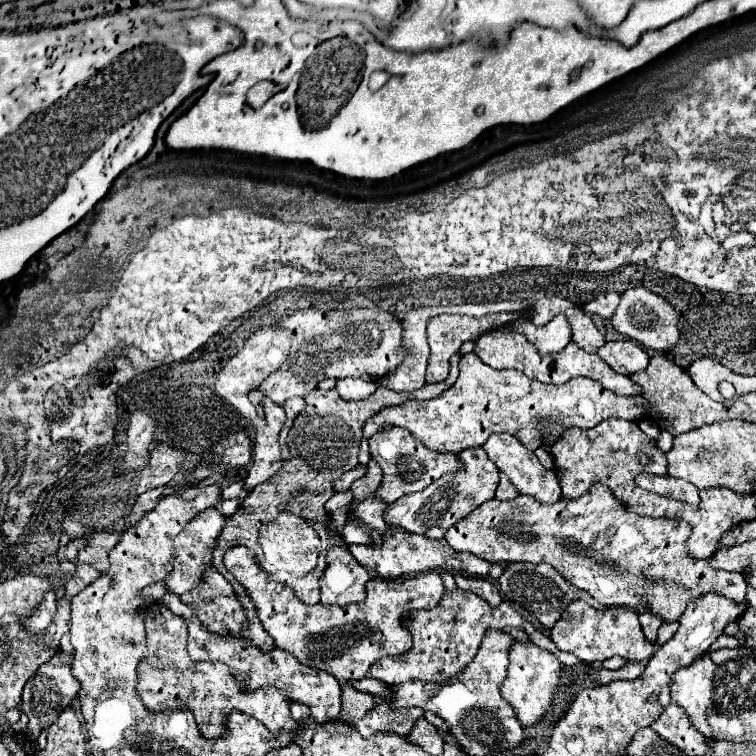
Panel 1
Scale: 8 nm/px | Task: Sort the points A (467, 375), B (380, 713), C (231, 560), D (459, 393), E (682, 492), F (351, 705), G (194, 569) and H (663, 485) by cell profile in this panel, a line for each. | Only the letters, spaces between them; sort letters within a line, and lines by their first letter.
A D
B
C
E H
F
G

